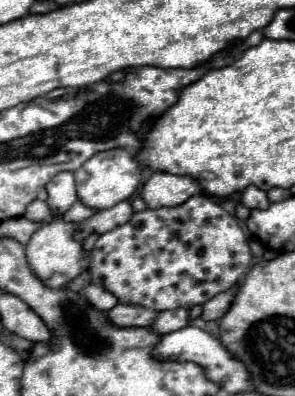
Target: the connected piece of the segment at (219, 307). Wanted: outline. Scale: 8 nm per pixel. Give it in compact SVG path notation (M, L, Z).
M222 292L212 300L208 300L202 306L202 320L220 320L226 314L232 298L234 298L234 292Z

